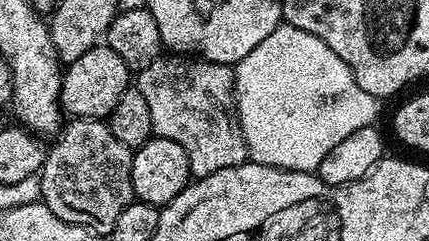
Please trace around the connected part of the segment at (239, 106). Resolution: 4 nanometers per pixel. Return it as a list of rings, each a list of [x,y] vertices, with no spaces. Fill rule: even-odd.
[[[281,23],[277,28],[257,43],[245,59],[234,66],[235,111],[239,118],[239,132],[247,145],[247,156],[259,165],[268,165],[274,169],[293,169],[297,173],[309,173],[318,170],[321,159],[341,143],[353,131],[361,127],[375,125],[375,116],[379,113],[380,102],[369,91],[361,91],[353,71],[309,31]]]

